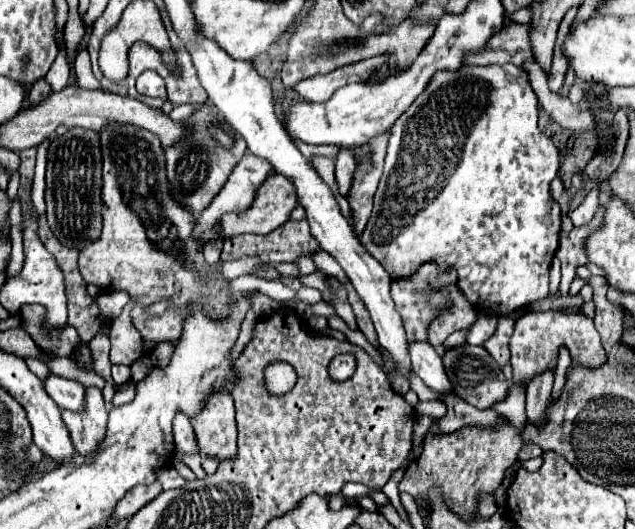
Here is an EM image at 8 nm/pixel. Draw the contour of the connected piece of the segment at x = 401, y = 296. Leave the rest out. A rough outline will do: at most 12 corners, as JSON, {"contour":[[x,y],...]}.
{"contour":[[427,262],[409,280],[391,280],[391,298],[409,342],[453,304],[440,289],[455,270],[437,276]]}

